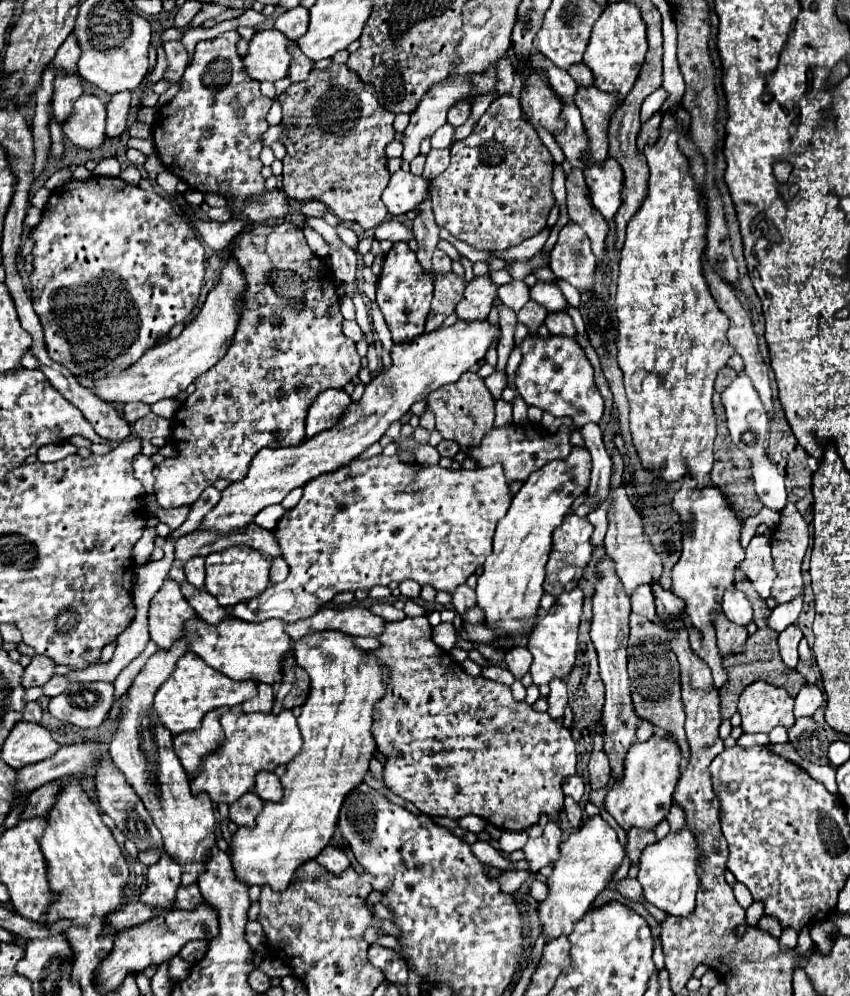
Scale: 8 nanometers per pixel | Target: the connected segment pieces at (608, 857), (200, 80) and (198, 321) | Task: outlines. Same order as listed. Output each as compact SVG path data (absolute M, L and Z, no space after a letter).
M590 817L582 829L574 831L566 841L560 843L560 859L556 859L554 871L546 883L548 897L538 903L542 937L546 941L572 933L574 923L584 917L598 893L604 891L622 859L624 849L618 843L616 831L602 817Z
M230 31L220 35L218 39L200 41L196 45L194 59L184 71L180 91L172 97L172 101L166 103L166 107L160 107L156 113L156 123L152 125L152 139L156 155L170 173L174 173L178 179L186 181L200 193L216 193L230 199L228 207L234 211L234 217L246 219L248 225L256 225L286 217L290 207L284 191L276 189L264 195L266 179L260 175L262 161L258 159L258 155L262 149L260 137L268 129L266 115L270 111L272 101L260 93L260 83L246 75L242 57L236 53L236 41L238 33Z
M228 259L222 269L220 283L208 293L200 313L186 325L186 329L176 339L170 339L146 351L134 365L120 371L118 375L106 375L102 379L96 379L92 387L94 395L108 403L142 401L148 405L166 397L176 399L198 375L214 367L228 351L238 325L238 315L244 301L244 287L244 275L238 263L234 259Z

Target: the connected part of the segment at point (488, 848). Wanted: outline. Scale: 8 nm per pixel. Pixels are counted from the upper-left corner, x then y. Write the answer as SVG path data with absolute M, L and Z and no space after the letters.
M476 841L476 843L472 845L472 853L474 853L476 859L480 859L484 865L492 865L492 867L500 867L500 869L506 870L525 870L528 867L528 862L525 859L510 863L508 859L500 857L500 853L494 851L492 845L486 843L486 841Z

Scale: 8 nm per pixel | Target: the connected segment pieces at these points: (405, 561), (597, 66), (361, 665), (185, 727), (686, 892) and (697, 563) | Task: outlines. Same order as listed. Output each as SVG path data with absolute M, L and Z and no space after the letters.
M398 455L354 459L340 471L320 475L304 485L300 503L286 511L274 529L274 537L290 565L288 579L268 587L252 601L238 603L232 609L232 615L252 623L266 619L294 623L314 615L342 591L368 591L374 585L390 585L392 581L402 583L404 579L414 579L420 585L432 585L436 591L452 593L458 585L466 583L492 553L494 527L506 515L510 501L510 489L500 463L474 471L450 471L440 465L408 465L402 463Z
M626 1L606 5L602 17L596 21L592 29L592 37L584 53L584 63L594 73L594 87L606 93L618 93L618 101L614 109L620 105L620 101L624 101L628 91L634 87L646 51L648 51L646 25L640 17L640 11Z
M322 631L298 639L294 643L294 655L296 655L296 663L310 675L310 695L302 705L302 713L298 717L298 727L304 739L304 747L300 755L292 759L292 763L288 763L286 773L280 777L284 787L284 797L276 803L264 803L264 809L256 817L256 825L238 827L230 843L236 879L240 879L248 887L268 885L274 891L284 891L294 871L300 865L312 861L316 855L320 855L320 851L330 843L336 831L338 813L344 797L354 787L358 787L364 781L364 775L368 773L368 761L376 751L376 743L370 733L372 713L376 701L380 701L386 691L384 671L378 665L376 657L356 649L352 637L340 631Z
M186 651L178 663L174 673L166 679L166 683L158 689L154 697L154 709L162 719L164 727L172 731L172 735L180 735L184 731L200 729L202 717L218 707L234 707L258 693L258 685L254 681L234 681L220 671L208 667L196 653Z
M684 827L678 833L668 833L662 841L648 845L640 857L640 873L638 873L644 899L650 901L654 907L662 909L666 915L688 917L696 907L698 859L700 855L696 851L696 839L688 827Z
M692 477L682 479L682 489L674 495L672 507L682 517L684 527L692 525L694 533L684 535L684 549L680 561L672 569L672 591L684 599L684 623L690 631L692 651L704 659L714 677L714 687L720 689L728 681L728 673L722 665L722 653L716 645L716 631L712 623L712 613L722 611L724 591L734 591L734 571L744 559L744 549L740 545L742 523L728 507L726 497L716 487L696 489Z

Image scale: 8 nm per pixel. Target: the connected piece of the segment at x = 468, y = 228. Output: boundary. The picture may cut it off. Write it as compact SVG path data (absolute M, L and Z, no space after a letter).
M502 95L502 97L498 97L498 99L488 107L488 111L476 121L476 125L472 127L472 133L470 133L466 139L454 143L454 145L450 147L450 157L452 157L452 161L450 161L448 169L446 169L442 175L438 175L434 181L430 181L430 195L432 195L434 215L436 215L436 223L438 223L440 227L448 229L448 231L450 231L454 237L458 237L460 241L466 241L466 243L470 243L472 247L476 247L476 249L486 249L486 251L500 251L500 249L508 249L508 247L512 247L512 245L520 245L524 239L530 239L530 237L538 235L538 233L546 227L548 211L550 211L550 207L552 207L552 203L554 203L554 195L552 195L552 189L550 189L554 163L552 163L550 151L542 145L542 141L540 141L540 137L536 135L534 127L524 119L520 101L518 101L516 97L512 97L512 95Z

